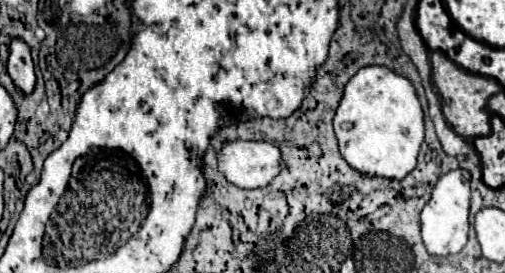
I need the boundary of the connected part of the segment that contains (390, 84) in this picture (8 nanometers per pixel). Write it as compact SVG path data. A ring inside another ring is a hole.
M363 67L345 85L341 103L333 117L339 153L351 169L385 179L403 179L415 169L423 143L423 109L409 79L387 67Z

